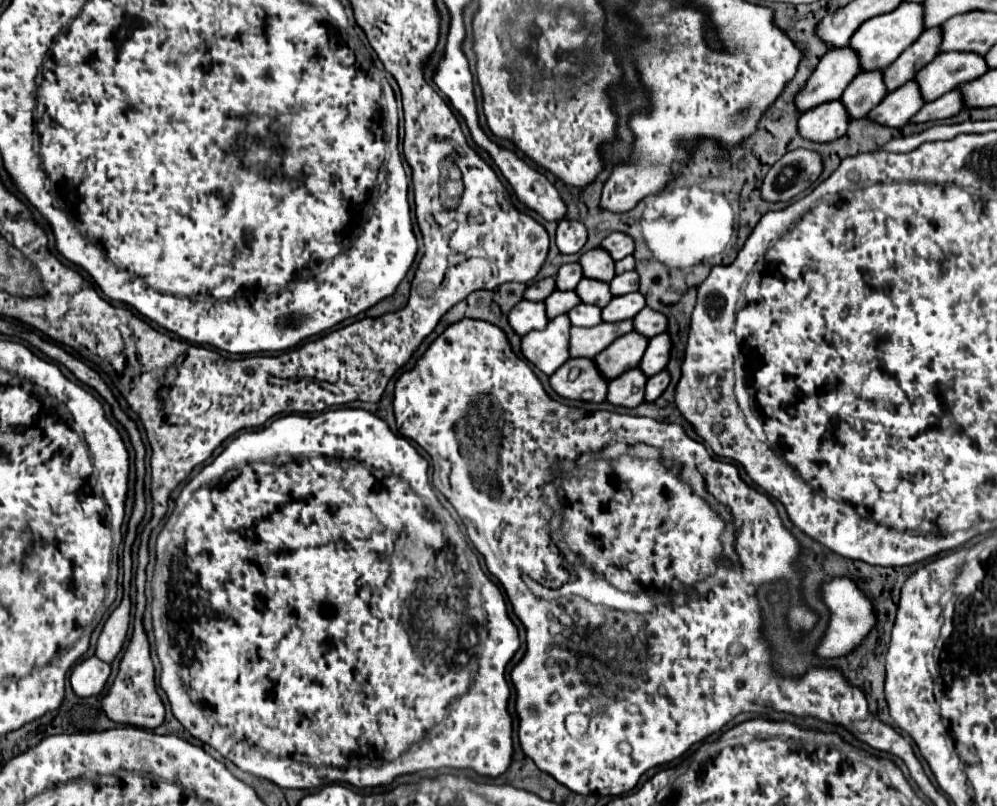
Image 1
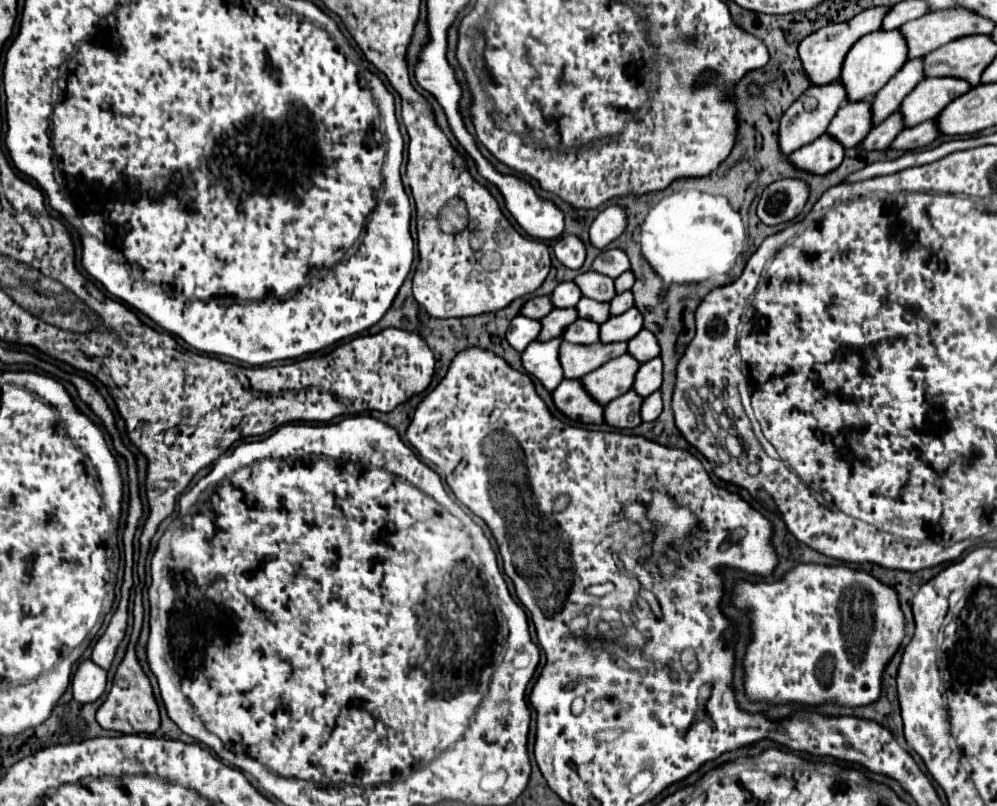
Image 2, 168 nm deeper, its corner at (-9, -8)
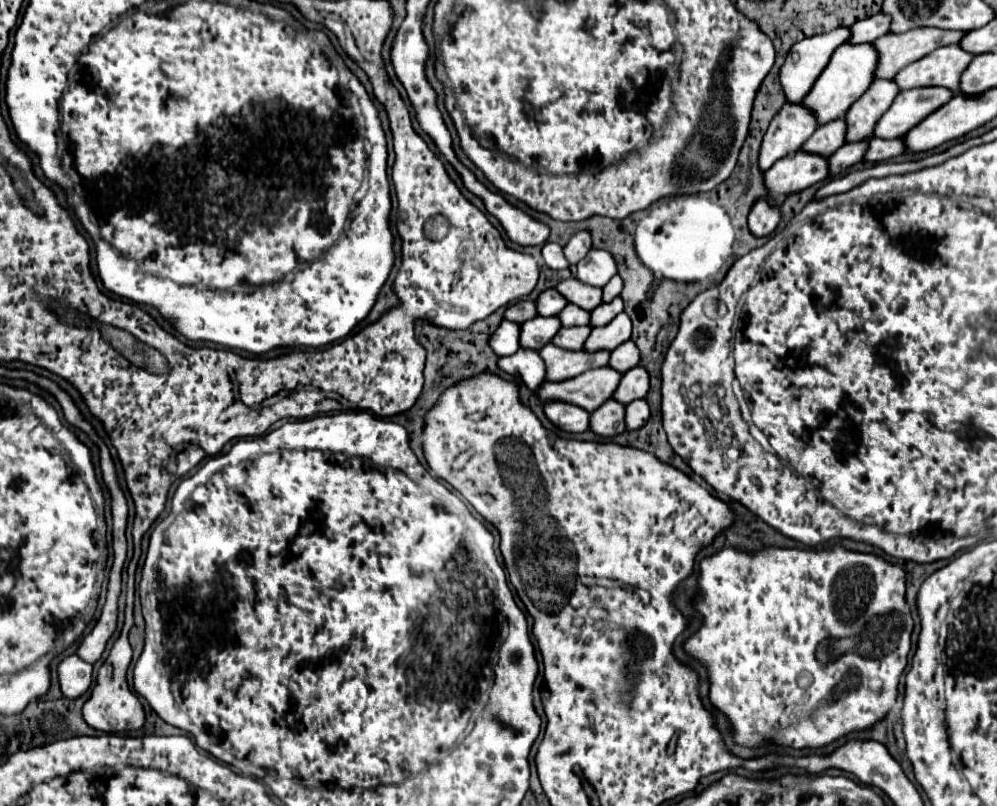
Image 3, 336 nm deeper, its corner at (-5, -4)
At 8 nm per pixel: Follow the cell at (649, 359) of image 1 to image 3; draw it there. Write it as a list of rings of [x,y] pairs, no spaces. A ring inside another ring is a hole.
[[[637,365],[623,375],[617,391],[613,393],[613,399],[627,405],[635,399],[643,399],[647,395],[647,391],[649,391],[649,373],[645,373],[645,369],[641,365]]]

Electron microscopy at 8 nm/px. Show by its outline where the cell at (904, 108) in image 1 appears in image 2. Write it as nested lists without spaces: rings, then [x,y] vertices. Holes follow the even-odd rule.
[[[893,113],[881,125],[877,125],[877,127],[873,127],[869,131],[869,135],[861,143],[861,149],[865,149],[865,151],[881,151],[897,137],[897,133],[901,129],[903,129],[901,113]]]

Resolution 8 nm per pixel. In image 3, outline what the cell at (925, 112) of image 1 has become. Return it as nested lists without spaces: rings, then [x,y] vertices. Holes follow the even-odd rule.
[[[873,137],[873,139],[869,141],[869,151],[867,151],[865,159],[877,163],[877,161],[895,157],[895,155],[899,155],[901,151],[905,151],[905,141],[903,141],[903,137],[897,137],[897,139]]]

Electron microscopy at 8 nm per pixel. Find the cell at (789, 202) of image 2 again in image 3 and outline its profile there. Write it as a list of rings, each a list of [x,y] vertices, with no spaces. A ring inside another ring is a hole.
[[[761,197],[749,213],[749,229],[753,235],[771,235],[781,221],[781,209],[771,205],[767,197]]]

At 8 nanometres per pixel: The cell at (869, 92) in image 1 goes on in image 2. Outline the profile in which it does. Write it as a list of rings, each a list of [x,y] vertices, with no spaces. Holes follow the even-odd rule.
[[[857,101],[857,103],[847,103],[837,111],[837,115],[827,127],[827,135],[831,135],[835,141],[845,145],[845,149],[849,149],[859,145],[871,127],[873,125],[871,125],[869,103]]]

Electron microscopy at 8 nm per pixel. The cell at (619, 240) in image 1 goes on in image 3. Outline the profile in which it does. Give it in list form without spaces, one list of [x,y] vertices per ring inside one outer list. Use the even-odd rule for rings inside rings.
[[[591,249],[587,257],[577,263],[575,277],[587,285],[605,287],[615,273],[617,273],[617,263],[613,261],[613,255],[605,249]]]

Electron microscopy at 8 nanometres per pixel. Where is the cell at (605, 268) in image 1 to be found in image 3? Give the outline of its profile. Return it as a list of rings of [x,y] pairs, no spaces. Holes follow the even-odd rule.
[[[575,277],[571,279],[565,279],[557,285],[557,291],[569,301],[569,303],[575,303],[583,309],[589,309],[593,311],[597,305],[601,305],[603,301],[603,291],[593,287],[593,285],[583,285],[581,281],[577,281]]]

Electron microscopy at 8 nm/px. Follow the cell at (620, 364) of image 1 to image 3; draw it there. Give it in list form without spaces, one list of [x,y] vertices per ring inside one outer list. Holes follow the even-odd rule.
[[[605,365],[601,369],[589,369],[589,373],[581,373],[581,377],[573,377],[569,381],[559,381],[559,383],[547,381],[537,389],[537,395],[543,401],[553,401],[553,399],[569,401],[593,413],[599,405],[603,405],[609,397],[613,397],[621,377],[623,377],[621,373]]]

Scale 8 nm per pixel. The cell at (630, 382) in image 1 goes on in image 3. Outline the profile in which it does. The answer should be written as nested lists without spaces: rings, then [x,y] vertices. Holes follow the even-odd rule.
[[[605,401],[599,409],[591,413],[591,423],[589,429],[595,431],[597,435],[613,437],[619,435],[625,429],[625,405],[619,401]]]

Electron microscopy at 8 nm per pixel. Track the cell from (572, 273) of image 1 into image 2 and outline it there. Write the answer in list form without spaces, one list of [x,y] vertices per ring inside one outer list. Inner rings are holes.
[[[573,281],[557,285],[555,291],[551,293],[551,301],[553,301],[553,305],[555,305],[557,309],[575,307],[579,299],[581,299],[581,291],[577,289],[577,285],[573,285]]]

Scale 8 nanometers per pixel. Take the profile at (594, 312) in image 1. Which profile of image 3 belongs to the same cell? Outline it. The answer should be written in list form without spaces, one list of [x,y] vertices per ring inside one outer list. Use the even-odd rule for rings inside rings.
[[[561,327],[553,337],[553,343],[561,349],[577,351],[577,349],[583,349],[589,333],[591,333],[591,327]]]

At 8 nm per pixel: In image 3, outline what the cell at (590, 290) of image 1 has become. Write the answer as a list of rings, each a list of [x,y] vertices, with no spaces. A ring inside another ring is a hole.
[[[567,305],[561,313],[559,319],[563,327],[573,327],[573,325],[589,325],[591,313],[587,309],[581,309],[579,305]]]

